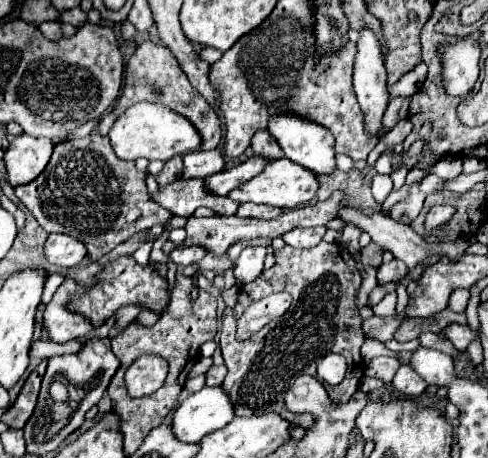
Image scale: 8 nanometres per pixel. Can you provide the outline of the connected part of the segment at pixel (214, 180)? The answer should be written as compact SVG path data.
M250 156L246 162L234 166L234 168L226 168L218 174L212 174L206 178L206 188L214 194L226 196L230 190L242 186L244 182L252 180L254 176L258 176L258 172L262 172L262 168L266 168L268 160L262 160L262 156Z

